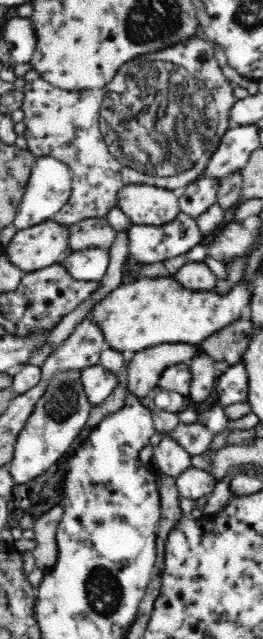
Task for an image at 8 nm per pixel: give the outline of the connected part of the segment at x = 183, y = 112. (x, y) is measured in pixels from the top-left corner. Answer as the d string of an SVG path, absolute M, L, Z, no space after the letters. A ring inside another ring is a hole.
M198 36L188 38L180 43L172 44L170 47L165 47L155 52L136 56L124 62L118 68L114 77L102 89L68 91L56 88L50 82L44 80L42 75L34 69L28 70L24 76L25 86L23 89L23 104L21 110L25 113L23 117L23 122L26 124L24 137L26 138L26 142L28 142L28 150L37 158L46 156L54 157L54 159L65 163L71 171L70 197L66 205L63 205L60 211L53 217L56 223L65 225L68 228L84 219L106 216L106 213L118 205L118 191L124 185L144 183L179 192L188 184L192 183L192 181L198 179L200 175L203 175L209 159L215 153L215 149L219 147L222 135L226 133L226 130L231 125L229 121L230 110L237 100L233 92L234 85L222 74L221 66L218 64L216 58L214 58L214 48L212 48L209 42Z

